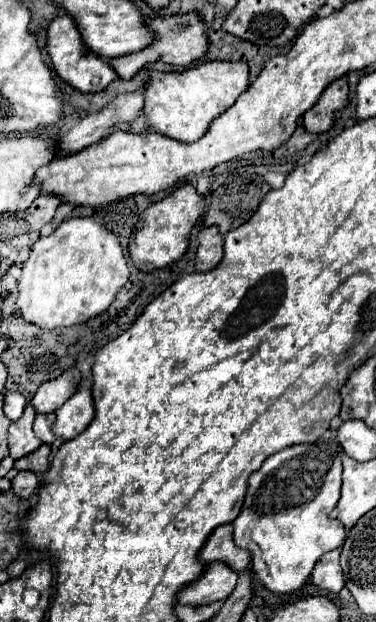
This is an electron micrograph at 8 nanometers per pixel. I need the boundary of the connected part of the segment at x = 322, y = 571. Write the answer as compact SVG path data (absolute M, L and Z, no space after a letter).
M339 550L327 552L325 556L321 556L321 560L317 560L317 564L311 572L311 582L317 588L329 590L333 594L337 594L345 586L343 570L339 566Z

